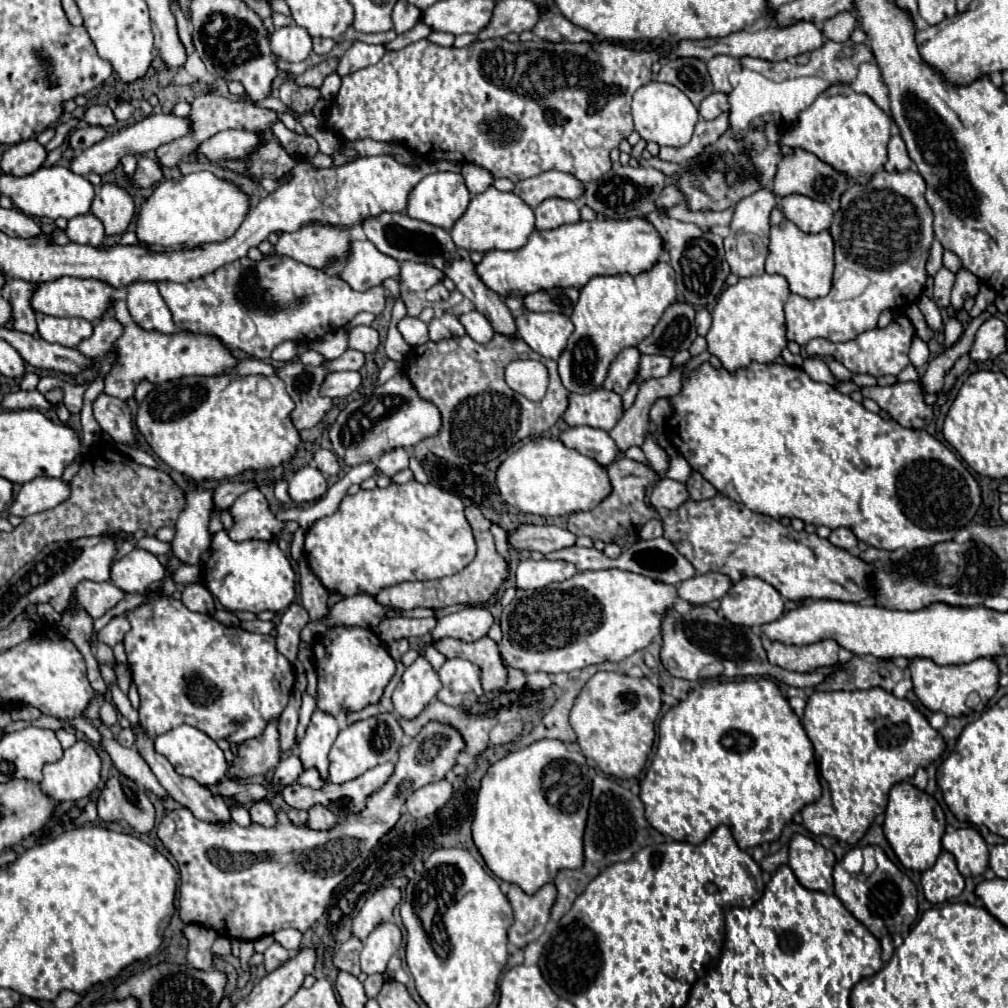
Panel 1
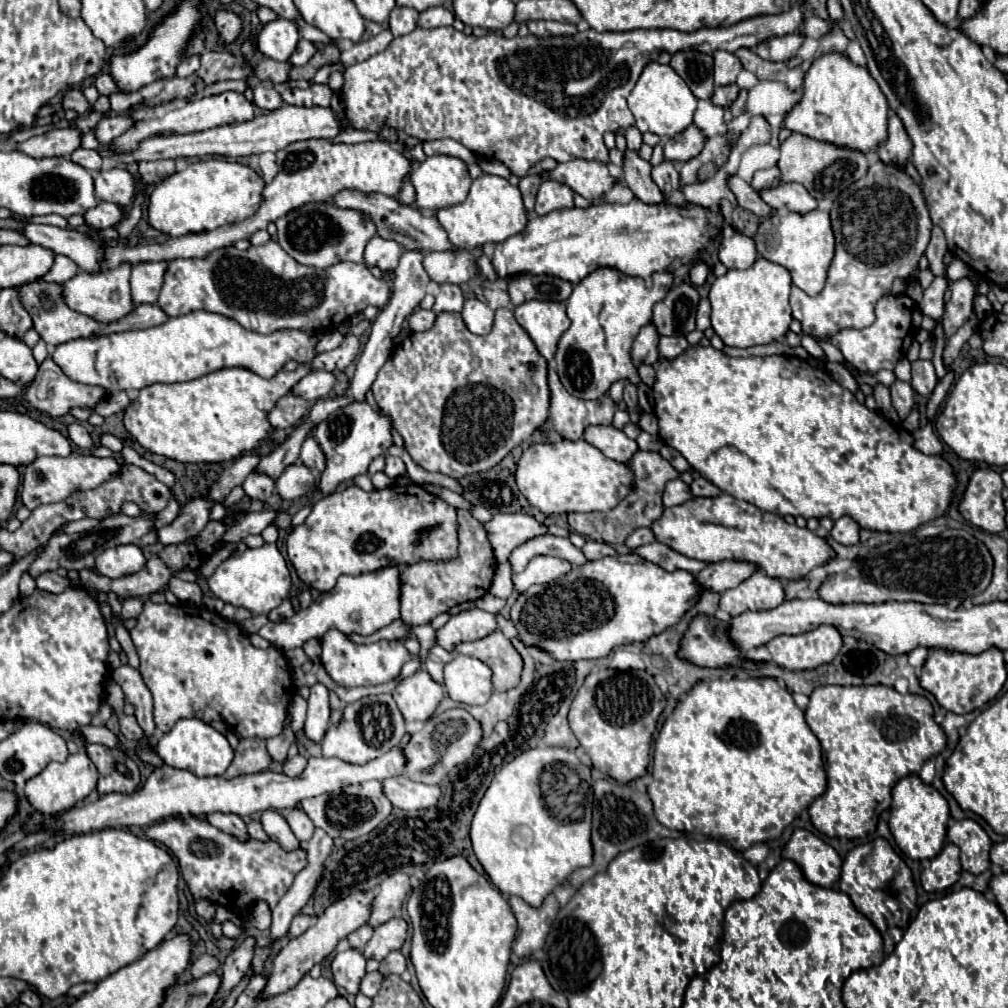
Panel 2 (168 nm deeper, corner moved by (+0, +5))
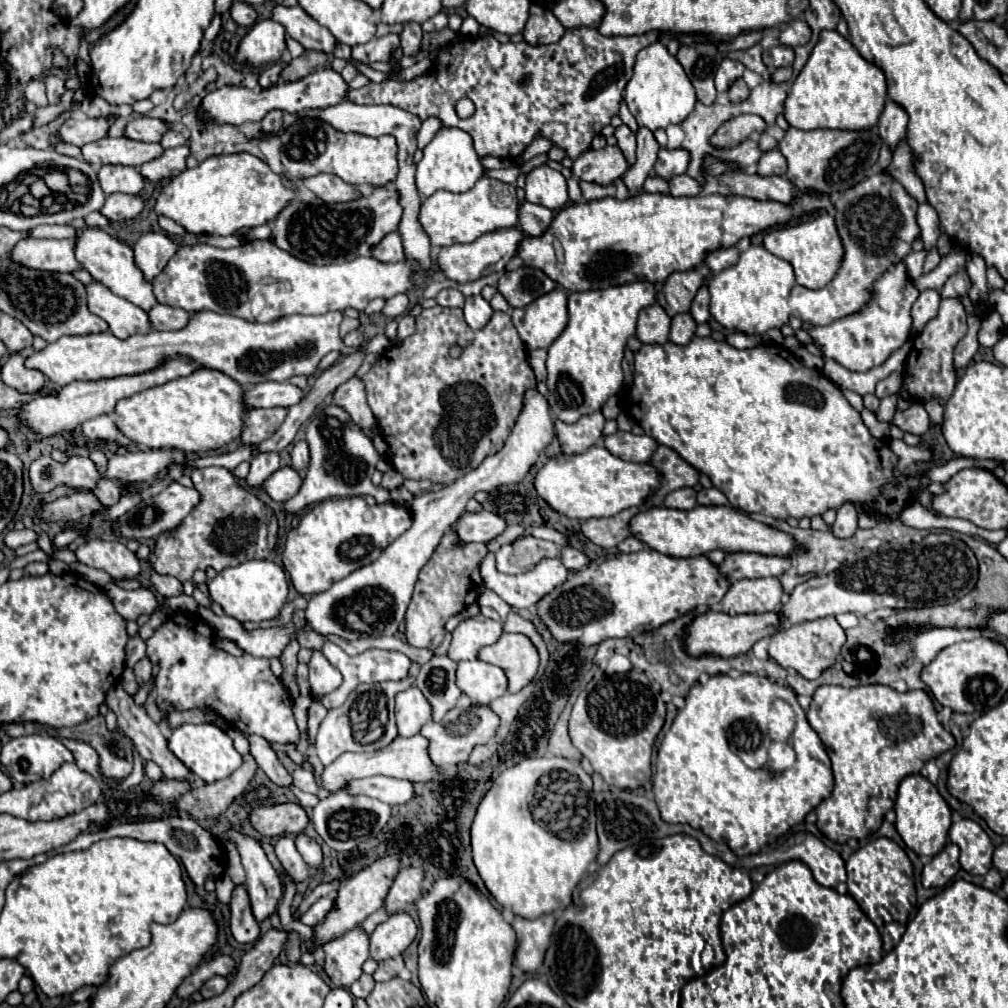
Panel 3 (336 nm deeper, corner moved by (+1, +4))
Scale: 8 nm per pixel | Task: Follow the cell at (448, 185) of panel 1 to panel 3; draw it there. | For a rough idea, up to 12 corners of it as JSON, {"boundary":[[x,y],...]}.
{"boundary":[[442,127],[422,149],[416,187],[466,193],[486,173],[472,137]]}

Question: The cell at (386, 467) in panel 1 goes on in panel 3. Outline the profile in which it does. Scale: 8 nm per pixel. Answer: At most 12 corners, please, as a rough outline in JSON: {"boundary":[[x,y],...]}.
{"boundary":[[396,469],[384,473],[380,487],[386,491],[402,487],[402,477]]}

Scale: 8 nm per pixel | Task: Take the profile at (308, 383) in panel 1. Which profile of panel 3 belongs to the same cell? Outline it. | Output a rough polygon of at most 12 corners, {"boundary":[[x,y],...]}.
{"boundary":[[252,409],[240,441],[266,441],[286,419],[286,409]]}

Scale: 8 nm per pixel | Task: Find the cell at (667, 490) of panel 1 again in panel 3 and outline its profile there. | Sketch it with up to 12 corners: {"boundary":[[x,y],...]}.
{"boundary":[[682,487],[664,497],[670,509],[694,509],[696,491]]}

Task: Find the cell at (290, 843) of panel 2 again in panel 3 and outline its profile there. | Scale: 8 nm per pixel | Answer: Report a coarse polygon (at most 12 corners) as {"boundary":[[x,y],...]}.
{"boundary":[[292,837],[276,841],[276,857],[284,871],[302,883],[308,865],[296,851]]}

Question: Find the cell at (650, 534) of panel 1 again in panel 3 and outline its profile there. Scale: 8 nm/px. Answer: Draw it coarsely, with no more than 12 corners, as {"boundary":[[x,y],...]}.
{"boundary":[[626,537],[618,549],[622,553],[642,551],[646,545],[634,537]]}

